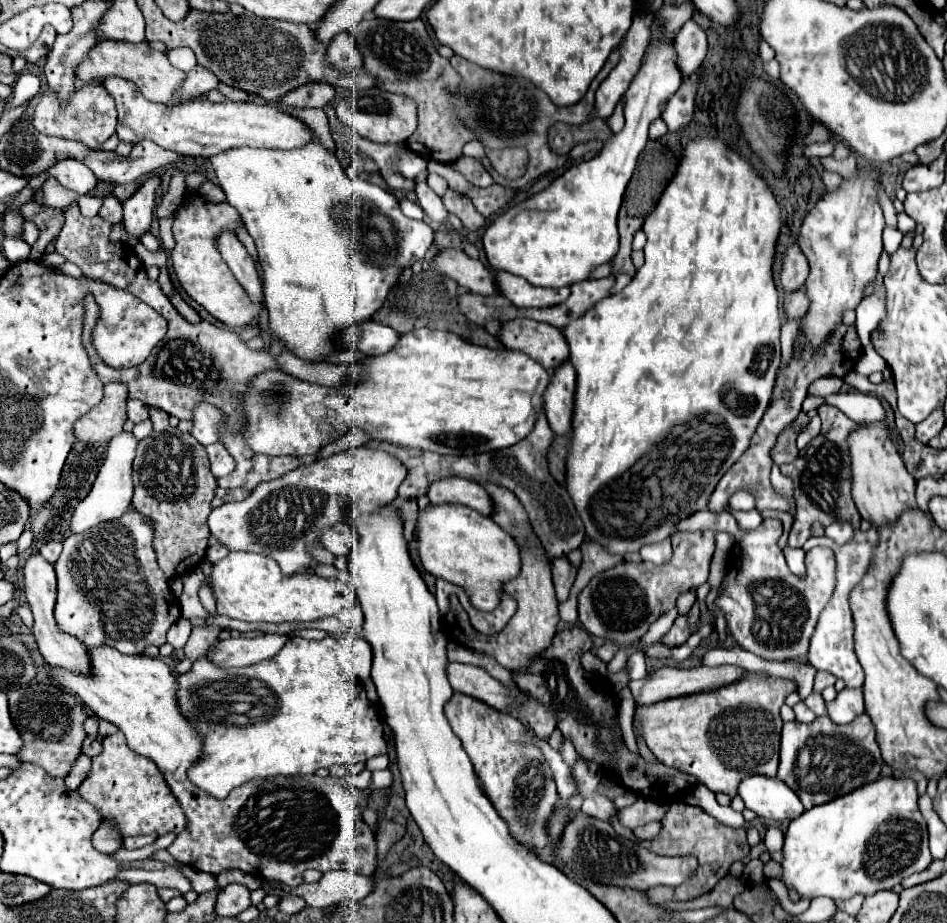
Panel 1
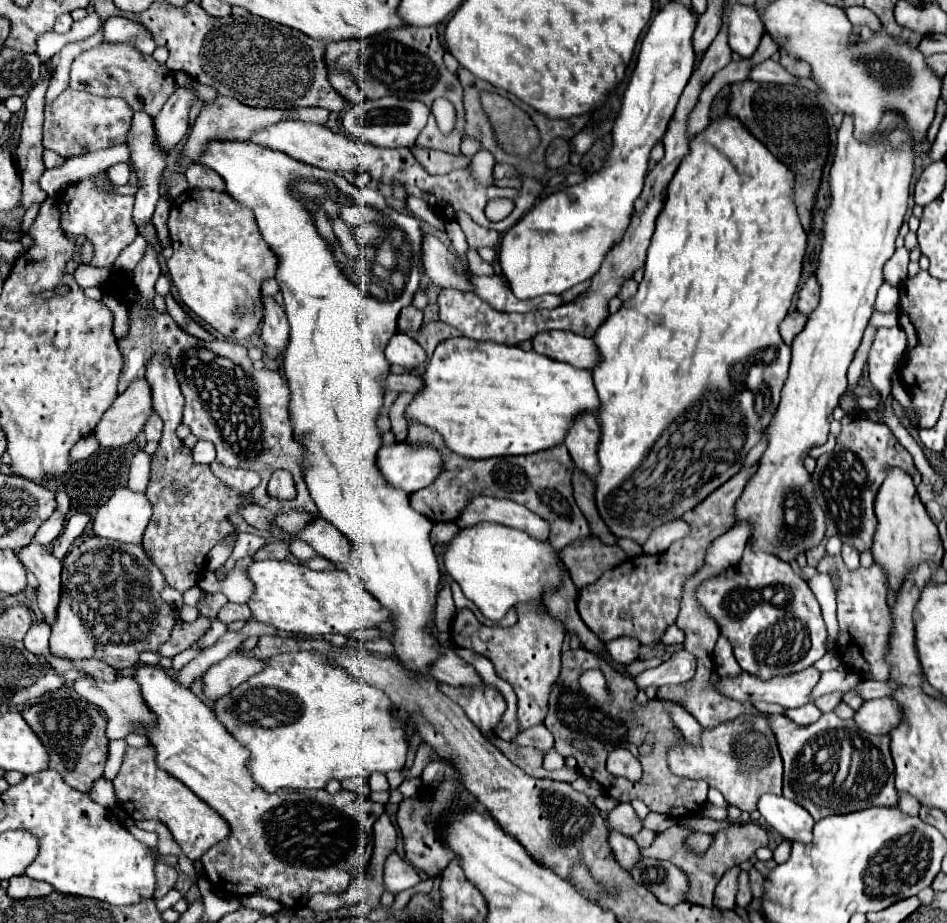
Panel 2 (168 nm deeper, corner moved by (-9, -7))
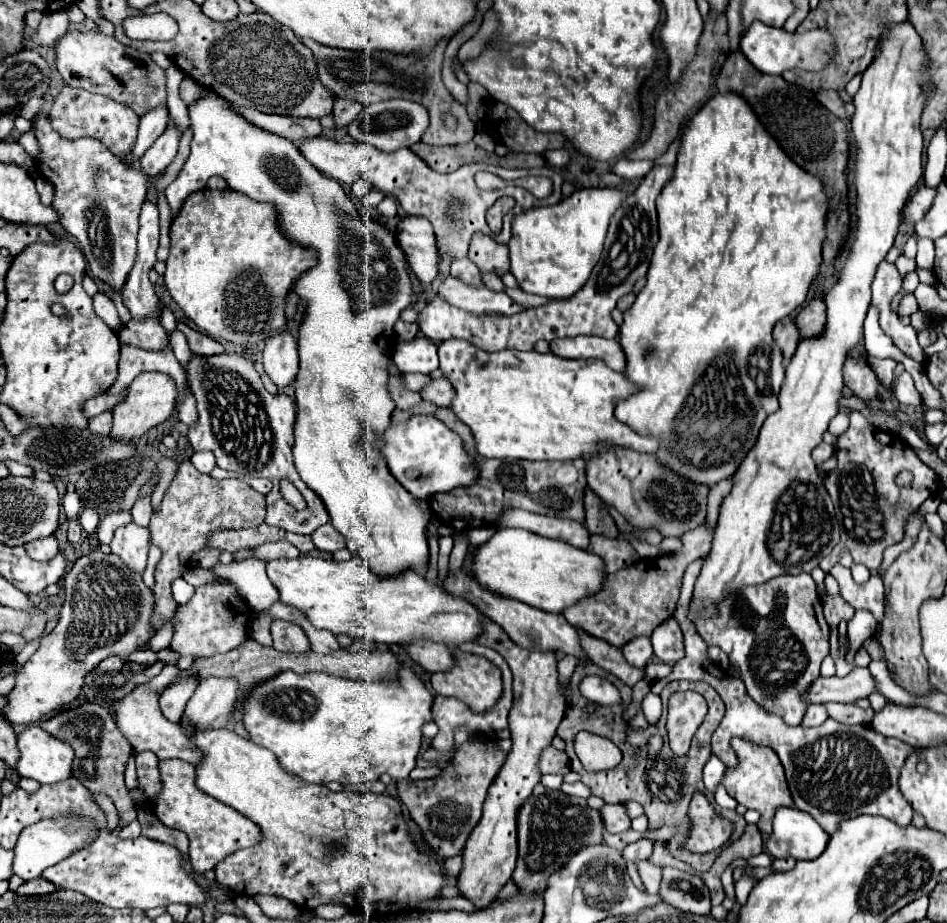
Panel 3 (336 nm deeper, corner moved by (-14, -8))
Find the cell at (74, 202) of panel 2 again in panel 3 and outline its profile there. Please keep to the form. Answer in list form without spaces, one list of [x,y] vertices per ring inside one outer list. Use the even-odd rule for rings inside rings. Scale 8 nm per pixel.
[[[37,115],[33,133],[41,149],[37,169],[55,189],[53,207],[61,213],[61,225],[77,239],[91,275],[121,291],[137,259],[139,213],[147,193],[147,177],[121,163],[99,139],[83,137],[71,141],[61,137],[51,127],[49,115]]]

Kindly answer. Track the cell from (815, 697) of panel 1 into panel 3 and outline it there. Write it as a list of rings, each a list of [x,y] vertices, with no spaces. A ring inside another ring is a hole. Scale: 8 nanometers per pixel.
[[[825,703],[827,715],[839,723],[847,723],[847,725],[855,725],[855,723],[871,723],[873,719],[873,709],[861,709],[857,705],[851,703]]]

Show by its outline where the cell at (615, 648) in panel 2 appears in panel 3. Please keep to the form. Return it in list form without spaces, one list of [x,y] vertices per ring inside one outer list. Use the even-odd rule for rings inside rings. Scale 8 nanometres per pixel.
[[[635,637],[635,641],[623,647],[623,655],[633,667],[645,667],[653,657],[653,647],[649,637]]]

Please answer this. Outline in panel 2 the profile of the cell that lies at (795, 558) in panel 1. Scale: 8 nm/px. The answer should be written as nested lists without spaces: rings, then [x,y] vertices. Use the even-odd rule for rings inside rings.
[[[816,574],[808,580],[810,590],[822,606],[824,620],[828,626],[828,652],[834,652],[834,634],[836,634],[836,592],[832,588],[828,574]]]

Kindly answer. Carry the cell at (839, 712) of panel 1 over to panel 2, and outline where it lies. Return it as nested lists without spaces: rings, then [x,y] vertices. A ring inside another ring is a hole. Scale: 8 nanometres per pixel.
[[[892,698],[866,700],[854,712],[854,722],[868,734],[888,734],[900,722],[900,706]]]

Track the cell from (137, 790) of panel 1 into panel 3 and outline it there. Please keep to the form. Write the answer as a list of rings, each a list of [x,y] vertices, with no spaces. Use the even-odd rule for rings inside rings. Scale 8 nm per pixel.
[[[179,759],[159,761],[159,771],[163,779],[163,791],[155,799],[153,811],[163,825],[187,833],[189,861],[197,873],[211,871],[231,853],[261,843],[261,829],[251,819],[237,813],[229,805],[209,797],[195,785],[195,767],[191,763],[183,763]]]

